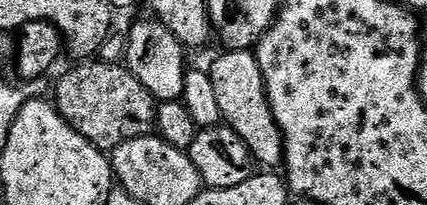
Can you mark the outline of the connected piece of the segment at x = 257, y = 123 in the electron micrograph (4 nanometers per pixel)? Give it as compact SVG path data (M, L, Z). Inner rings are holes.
M249 49L225 51L208 72L213 80L223 121L242 135L259 165L279 167L285 157L285 142L267 98L266 82L257 55Z

